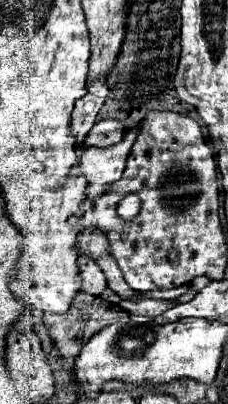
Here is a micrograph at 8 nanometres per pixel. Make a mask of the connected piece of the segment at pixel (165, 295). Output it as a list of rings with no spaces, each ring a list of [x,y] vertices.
[[[188,283],[188,285],[182,285],[182,287],[178,287],[178,289],[172,289],[172,291],[148,291],[146,295],[152,295],[154,299],[178,299],[178,297],[184,295],[190,287],[192,287],[192,285]]]

